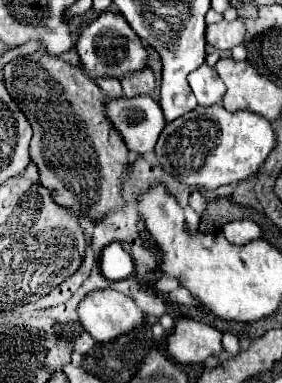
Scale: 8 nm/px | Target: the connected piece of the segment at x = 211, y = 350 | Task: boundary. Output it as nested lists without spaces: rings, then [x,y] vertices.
[[[181,318],[173,334],[167,338],[167,352],[177,364],[201,364],[209,356],[221,356],[223,334],[199,320]]]

